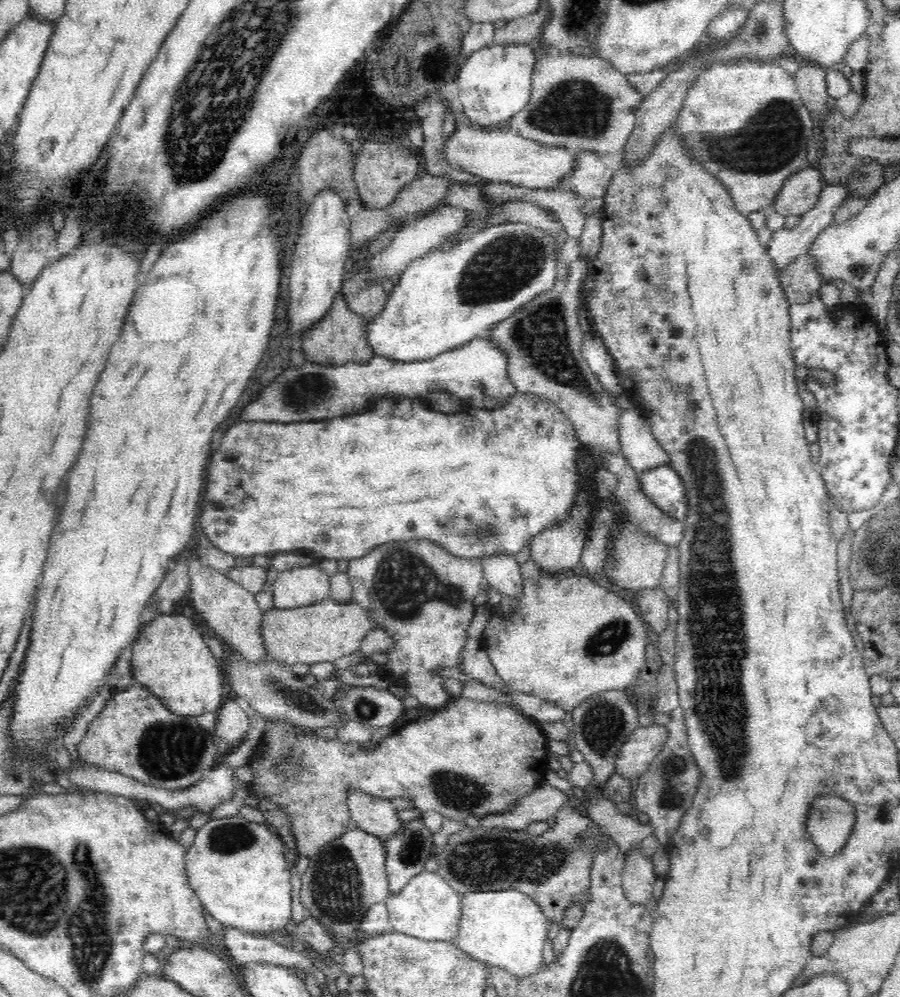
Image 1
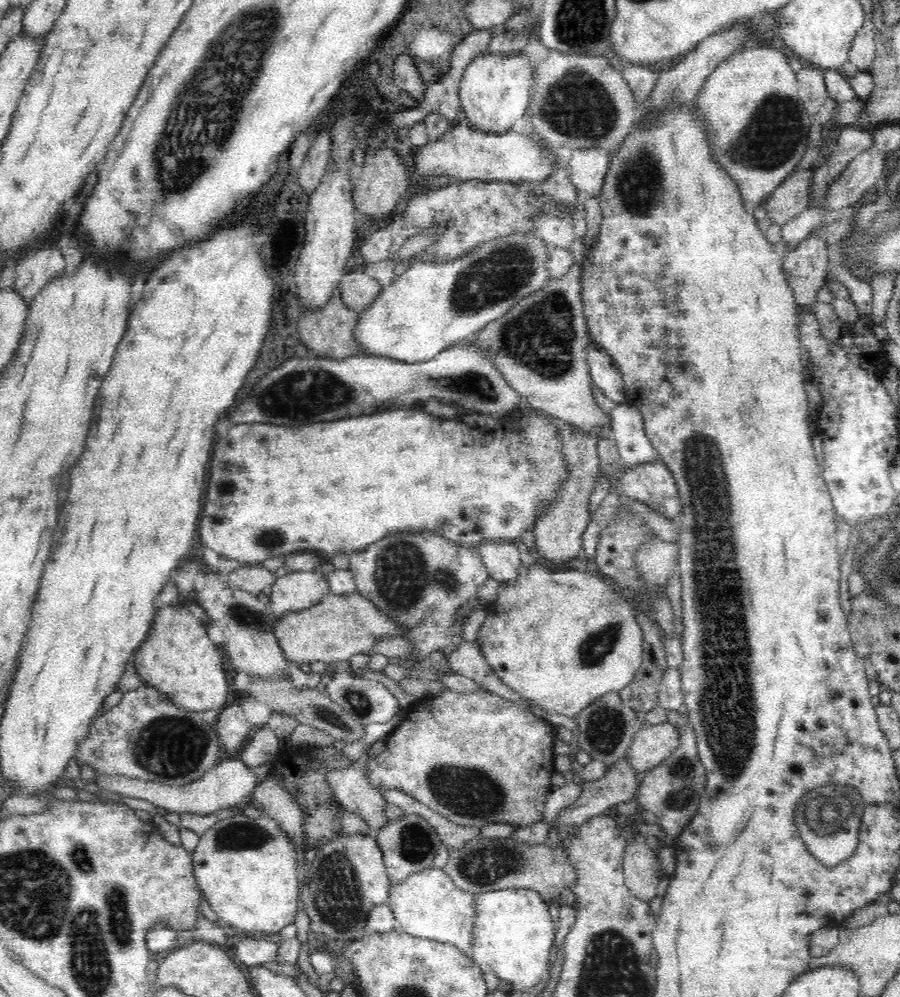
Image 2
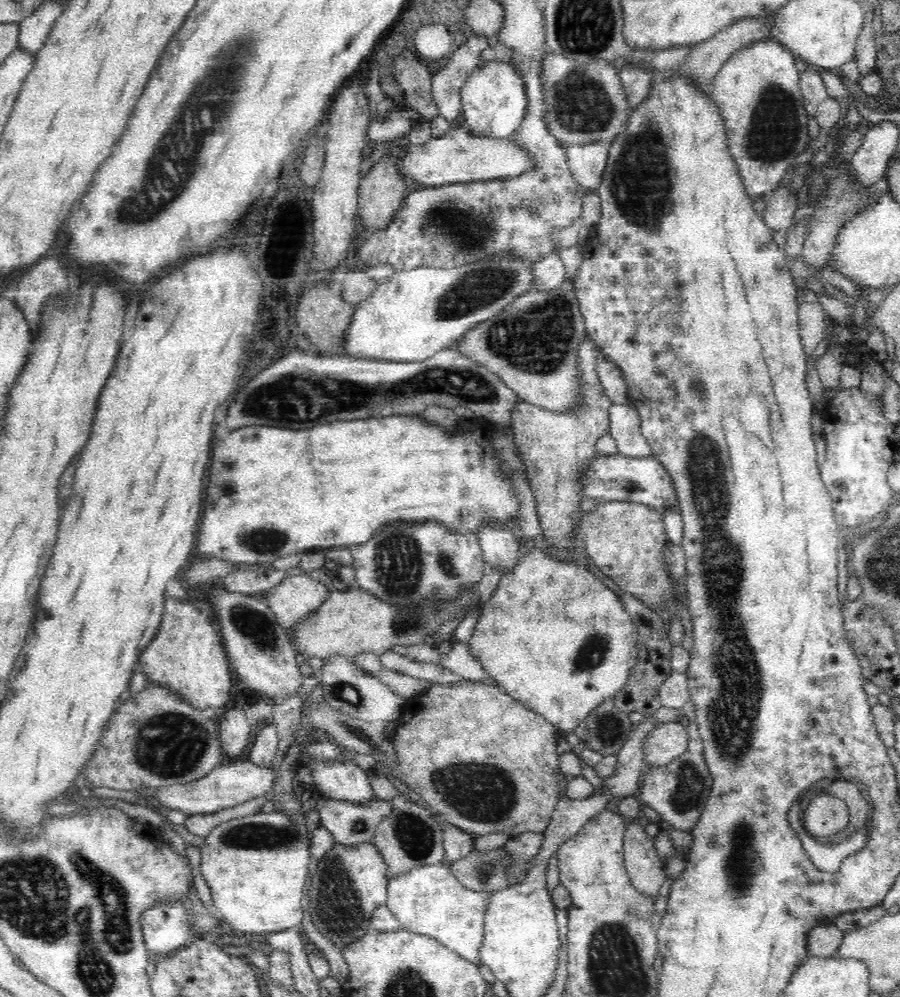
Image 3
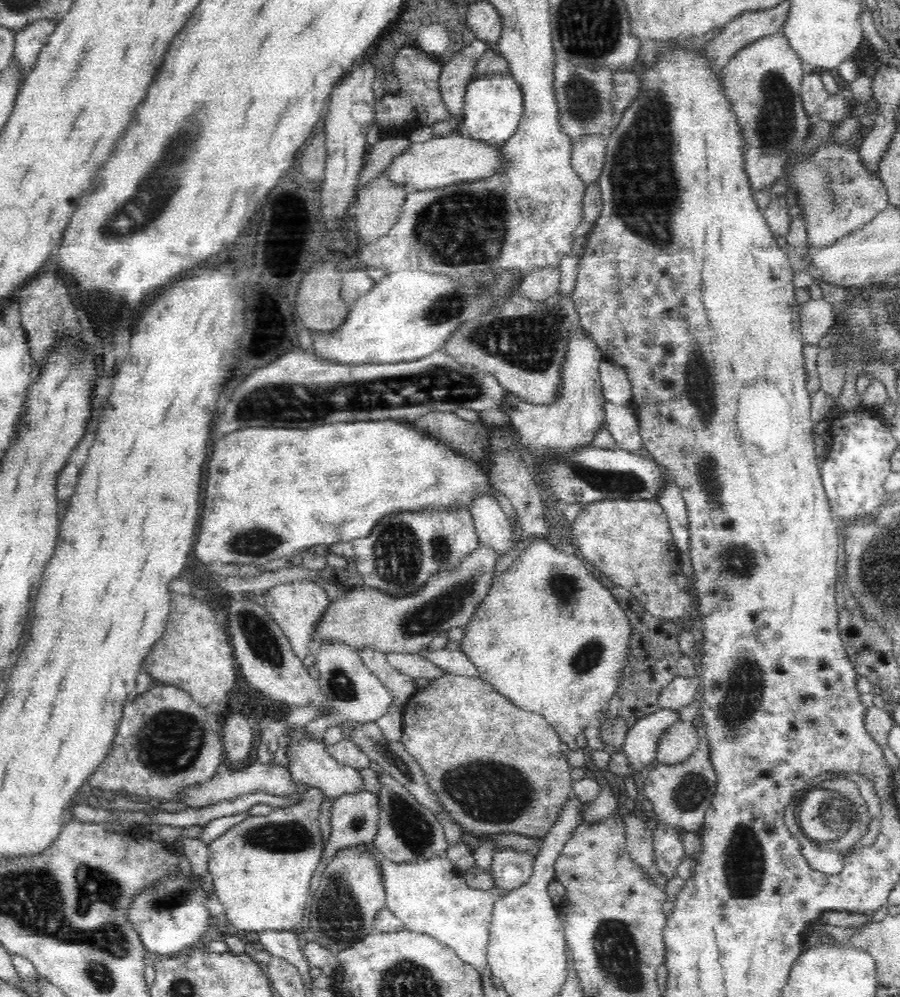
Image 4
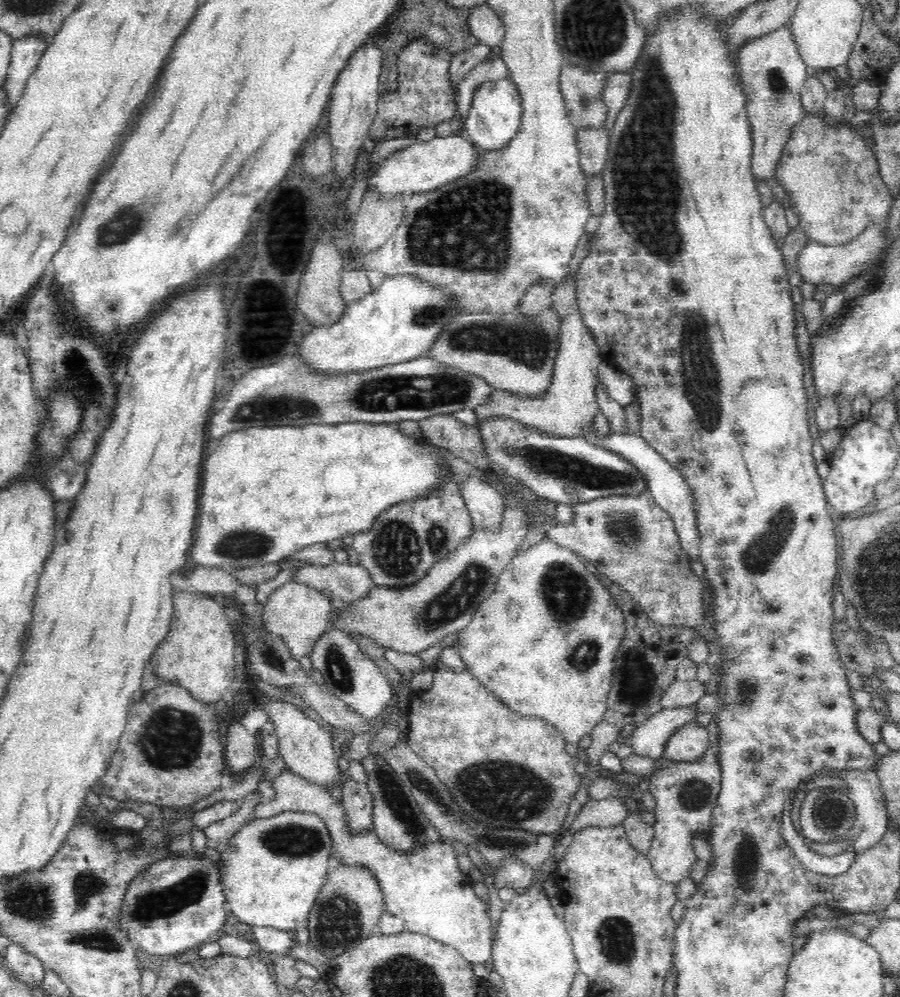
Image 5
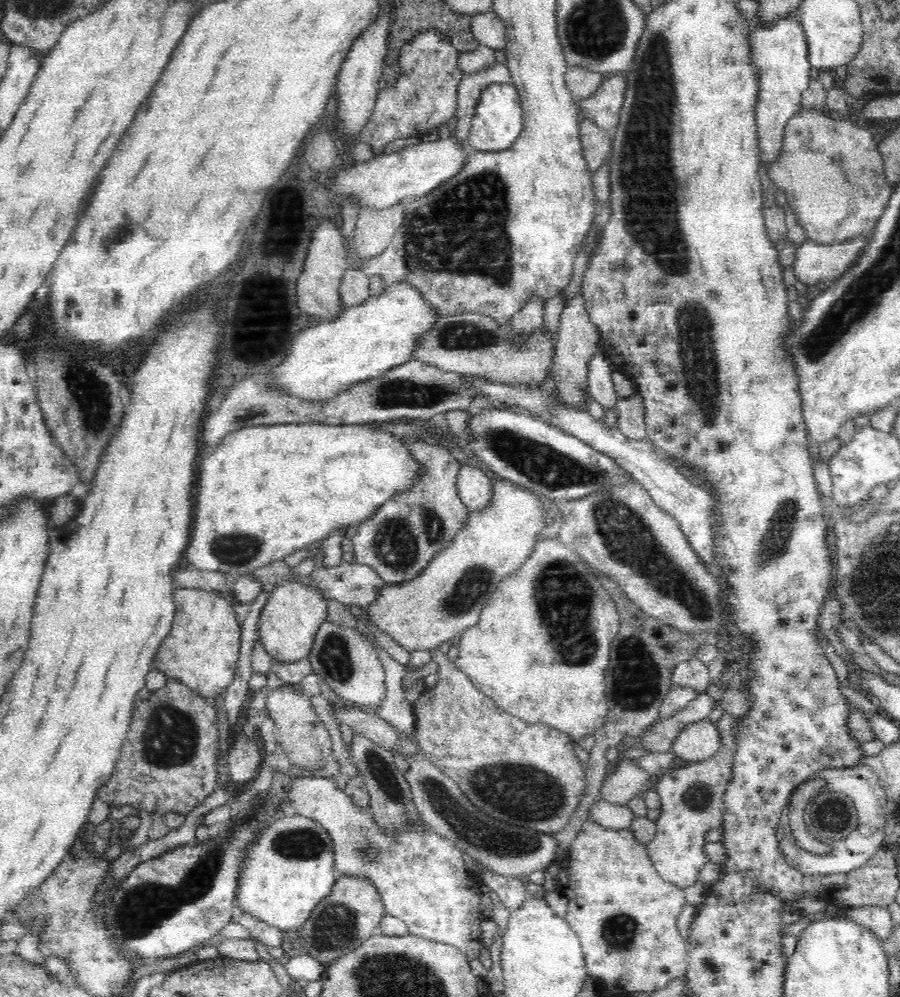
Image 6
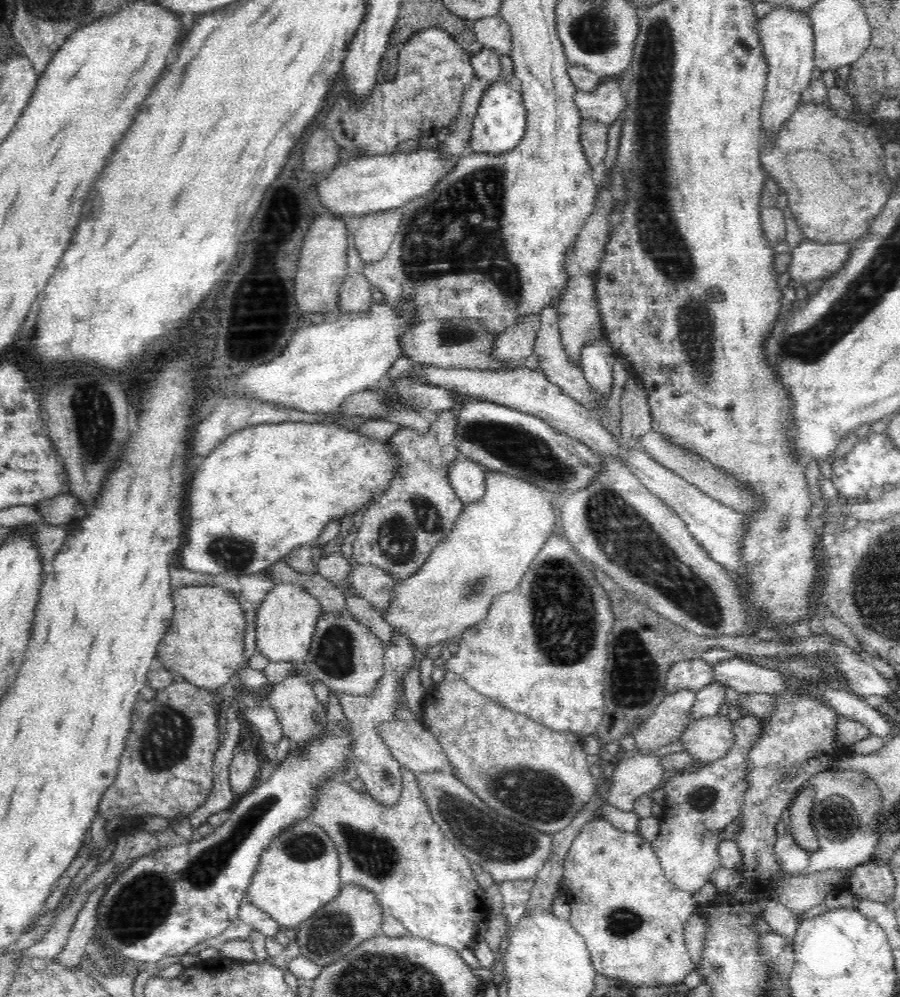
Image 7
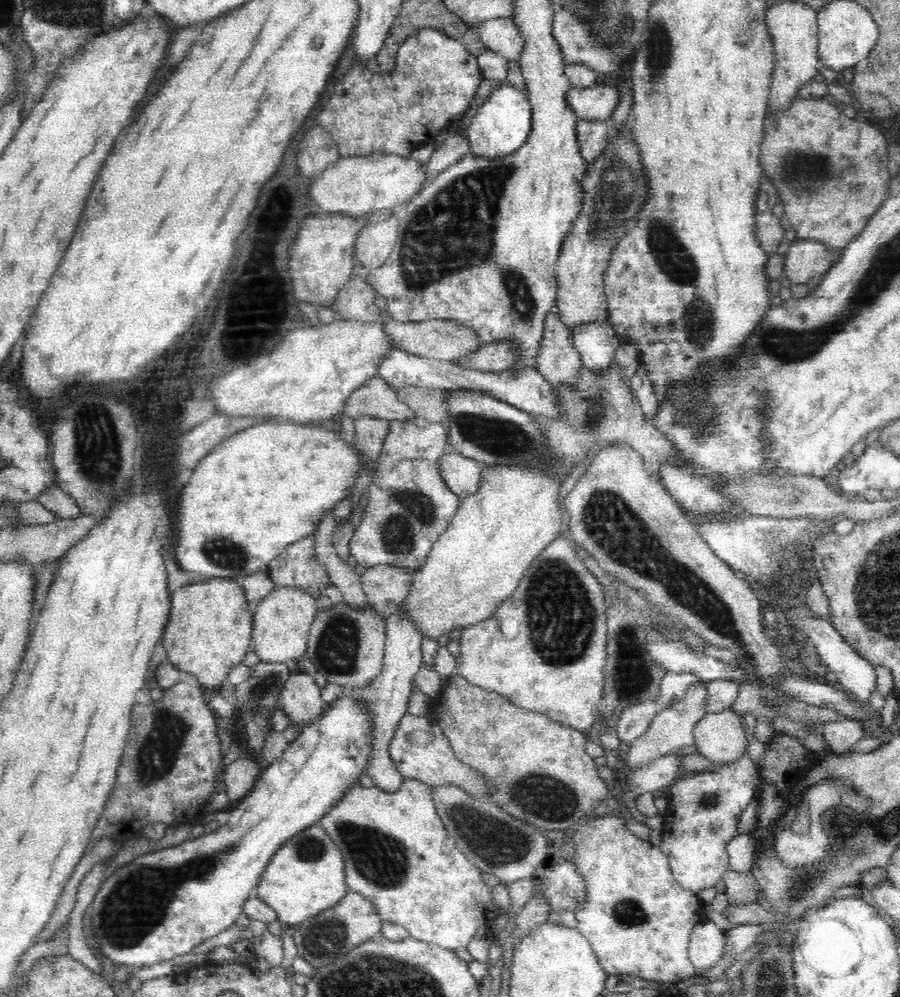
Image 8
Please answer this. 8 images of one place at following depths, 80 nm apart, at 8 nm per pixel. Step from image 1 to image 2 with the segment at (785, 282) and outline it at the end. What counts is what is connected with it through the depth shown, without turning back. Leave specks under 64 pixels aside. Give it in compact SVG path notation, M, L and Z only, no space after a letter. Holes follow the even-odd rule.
M811 232L795 250L782 258L782 272L786 277L798 306L812 306L818 290L826 284L829 268L826 240Z

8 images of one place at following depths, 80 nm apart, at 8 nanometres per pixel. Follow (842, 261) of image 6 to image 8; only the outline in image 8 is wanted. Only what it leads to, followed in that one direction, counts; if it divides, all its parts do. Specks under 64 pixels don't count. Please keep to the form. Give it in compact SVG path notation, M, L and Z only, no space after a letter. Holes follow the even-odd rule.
M808 238L797 240L785 254L784 274L793 285L808 284L810 278L825 275L842 253L842 249Z

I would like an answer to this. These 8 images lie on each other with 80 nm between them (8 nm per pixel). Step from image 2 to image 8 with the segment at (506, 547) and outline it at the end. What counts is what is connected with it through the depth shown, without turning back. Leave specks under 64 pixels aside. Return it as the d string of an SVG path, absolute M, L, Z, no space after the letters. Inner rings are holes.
M453 451L440 458L440 466L447 485L461 499L480 490L483 464Z

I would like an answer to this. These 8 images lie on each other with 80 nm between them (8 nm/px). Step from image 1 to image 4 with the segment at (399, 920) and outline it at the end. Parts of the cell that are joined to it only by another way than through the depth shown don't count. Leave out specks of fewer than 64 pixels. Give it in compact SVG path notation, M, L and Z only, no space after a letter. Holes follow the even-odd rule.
M373 844L360 846L372 847L378 855L384 877L387 907L402 921L404 929L428 934L445 944L458 958L479 970L488 968L485 950L489 941L489 922L494 903L506 892L504 889L470 888L447 856L402 865L388 862Z

